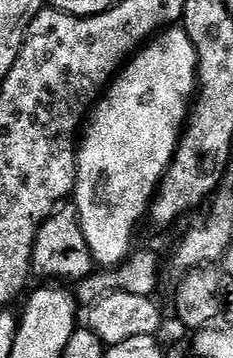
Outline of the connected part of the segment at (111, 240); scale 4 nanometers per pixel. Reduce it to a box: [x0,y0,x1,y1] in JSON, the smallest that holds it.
[72,28,198,267]

